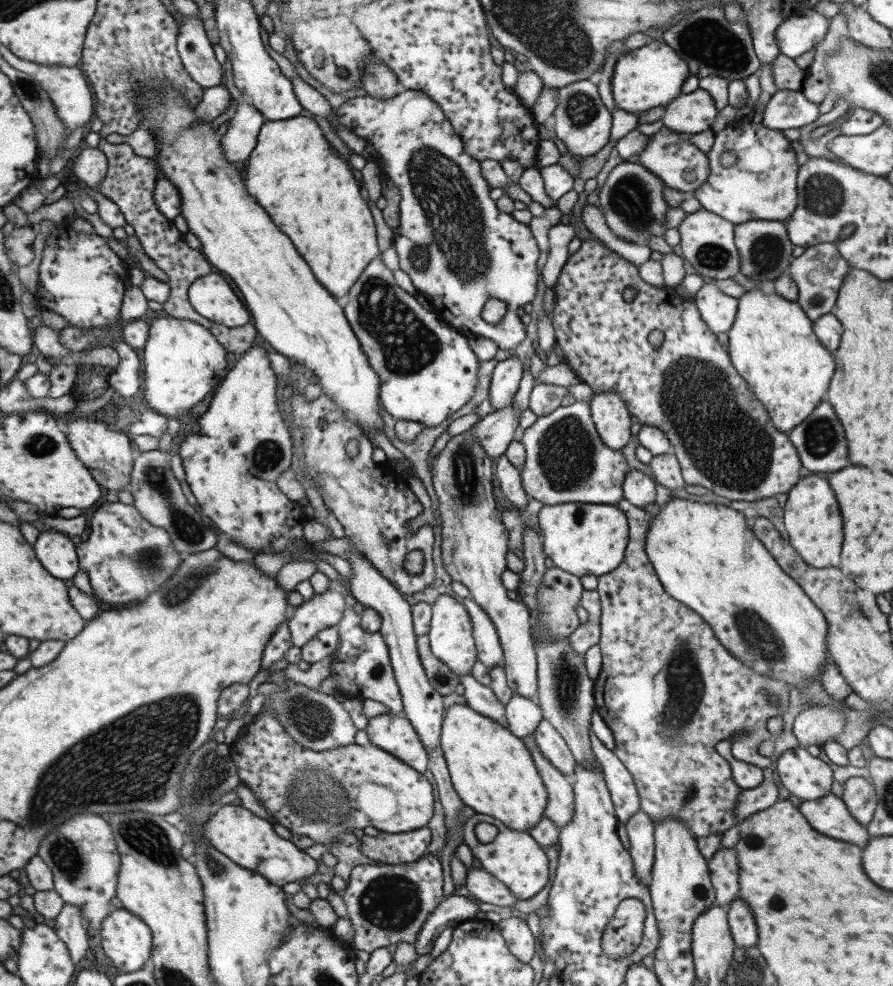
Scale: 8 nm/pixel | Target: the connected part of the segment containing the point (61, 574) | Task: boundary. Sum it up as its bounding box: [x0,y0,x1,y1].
[34,530,81,580]

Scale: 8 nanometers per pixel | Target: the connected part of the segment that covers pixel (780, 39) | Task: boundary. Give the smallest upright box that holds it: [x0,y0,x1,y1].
[773,8,829,59]

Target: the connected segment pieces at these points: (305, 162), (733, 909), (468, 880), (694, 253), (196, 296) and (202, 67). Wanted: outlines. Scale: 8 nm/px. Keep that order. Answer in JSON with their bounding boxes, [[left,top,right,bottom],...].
[[242,115,378,298],[726,898,757,948],[464,864,517,907],[676,209,739,280],[186,272,251,328],[176,18,223,89]]

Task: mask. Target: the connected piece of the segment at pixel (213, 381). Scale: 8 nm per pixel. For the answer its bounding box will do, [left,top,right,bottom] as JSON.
[141,315,226,418]

